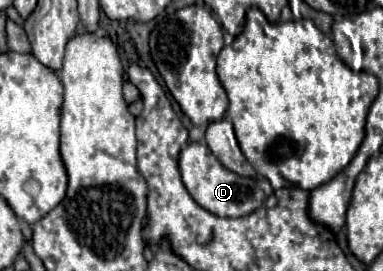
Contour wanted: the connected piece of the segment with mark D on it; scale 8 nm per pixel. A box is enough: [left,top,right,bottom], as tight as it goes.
[179,142,273,218]

